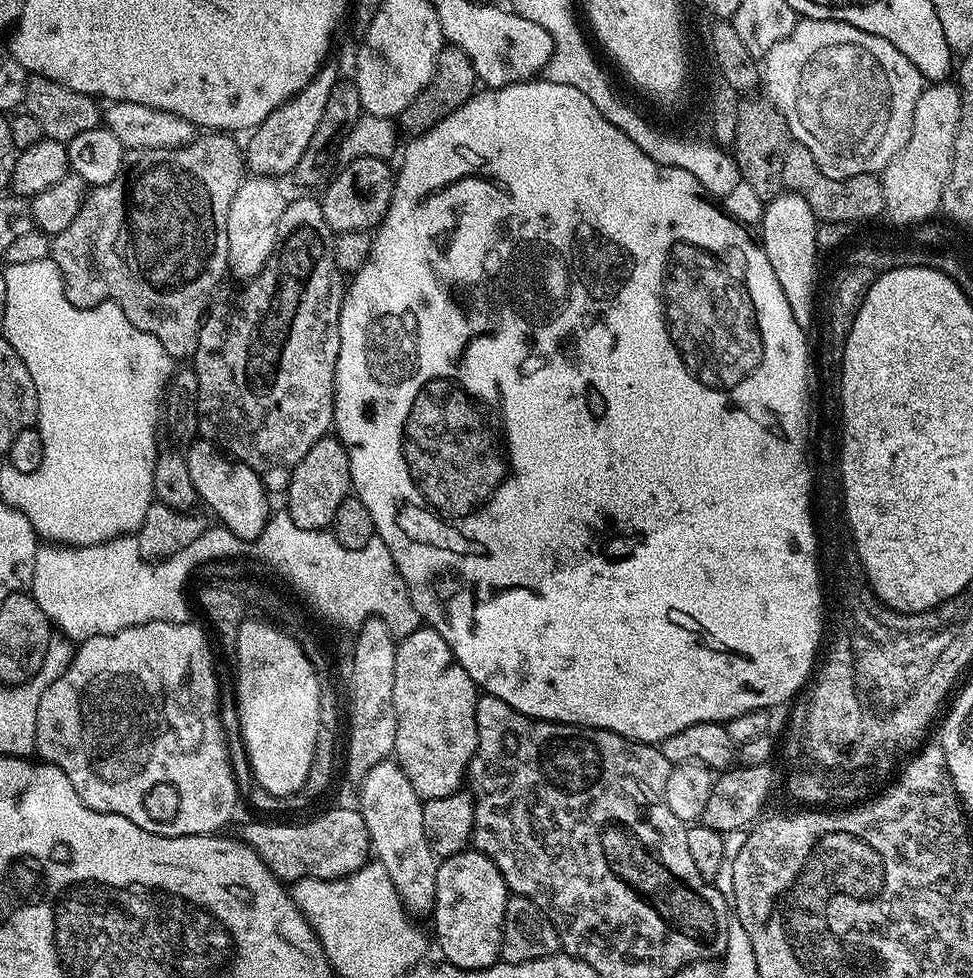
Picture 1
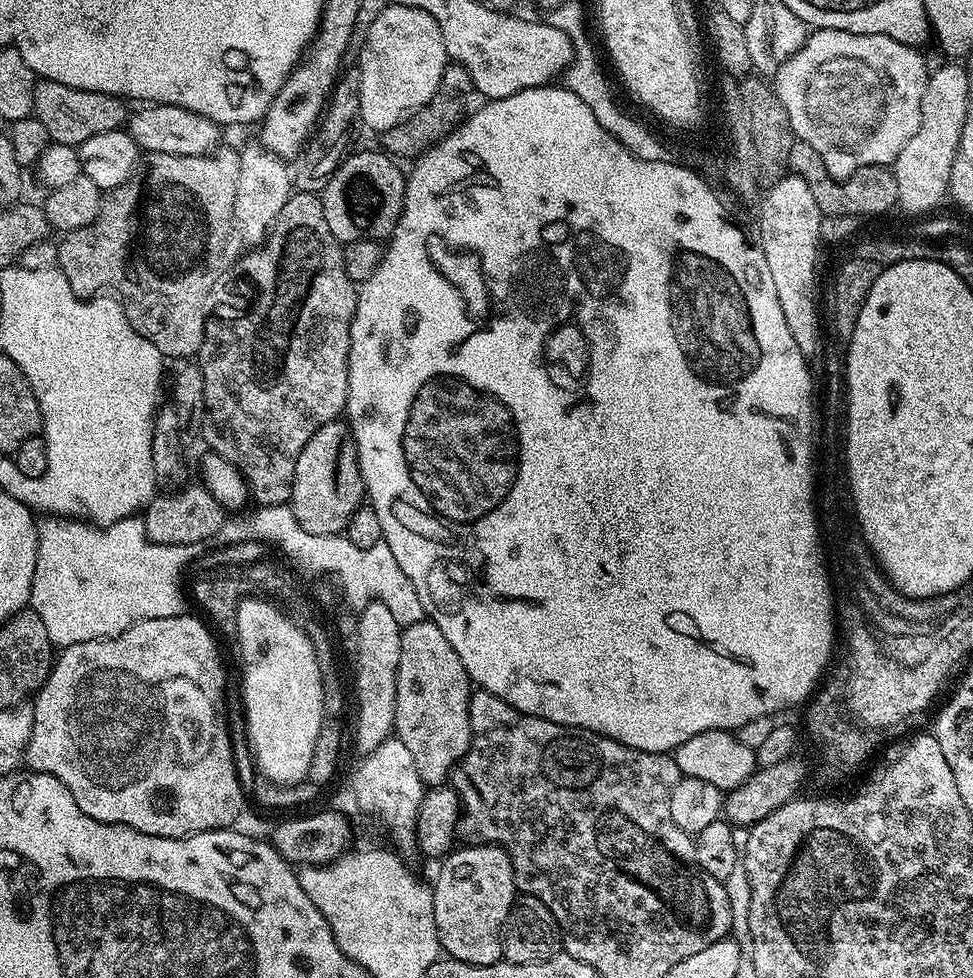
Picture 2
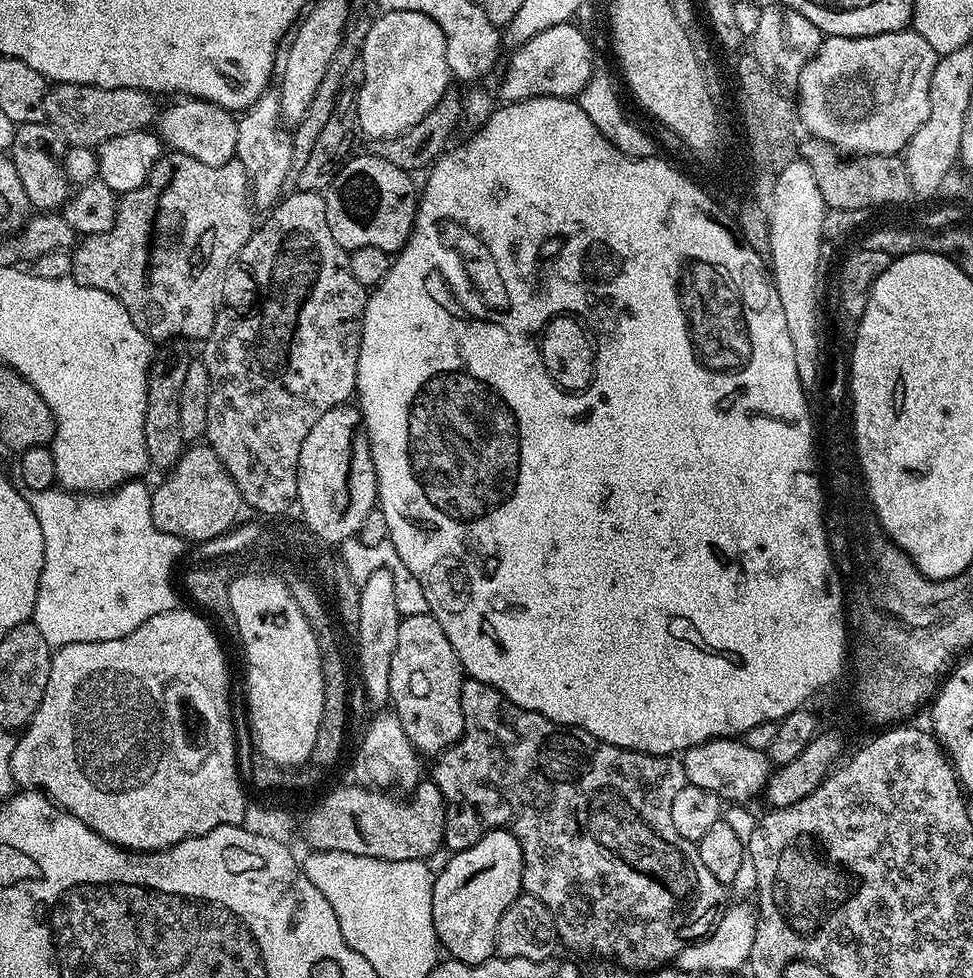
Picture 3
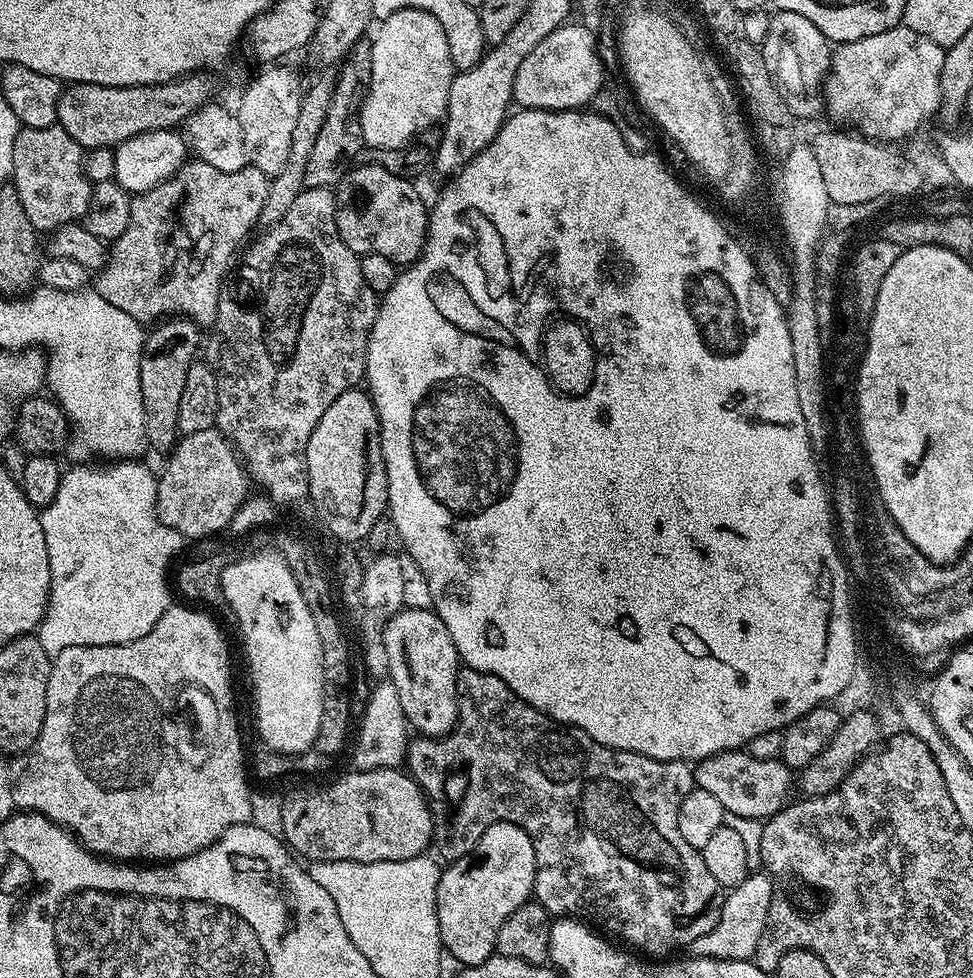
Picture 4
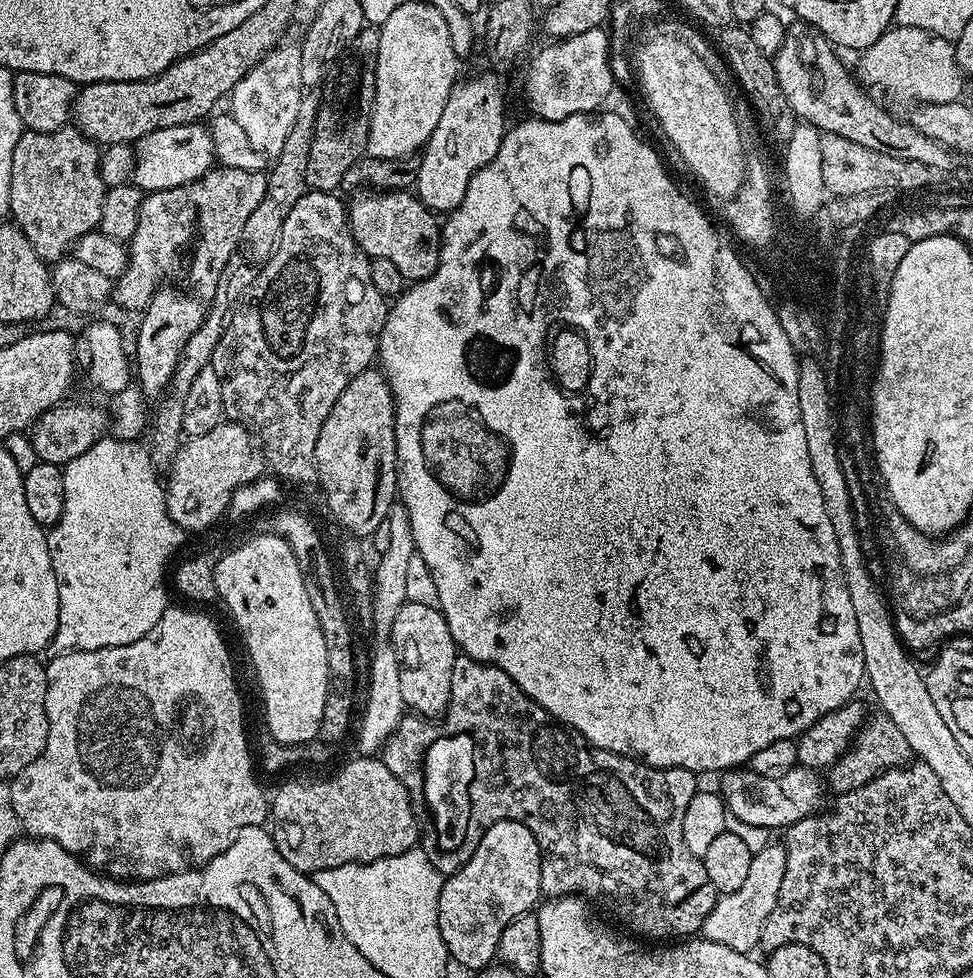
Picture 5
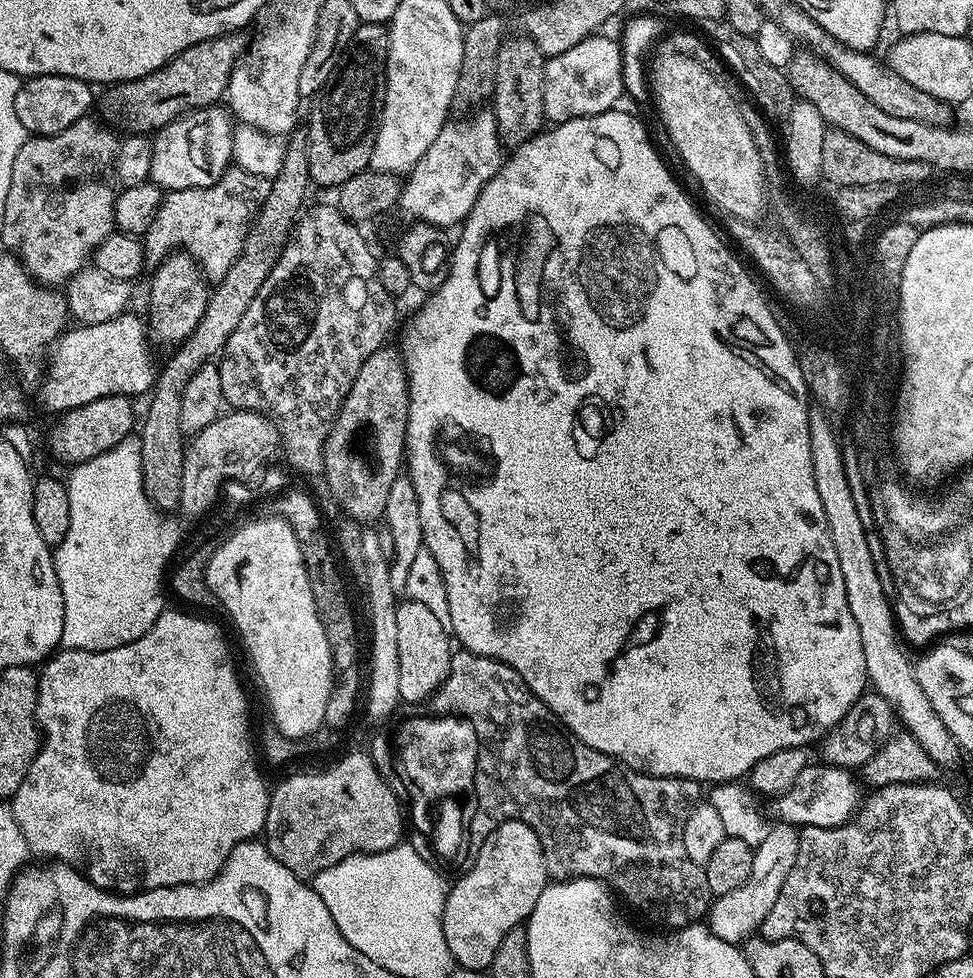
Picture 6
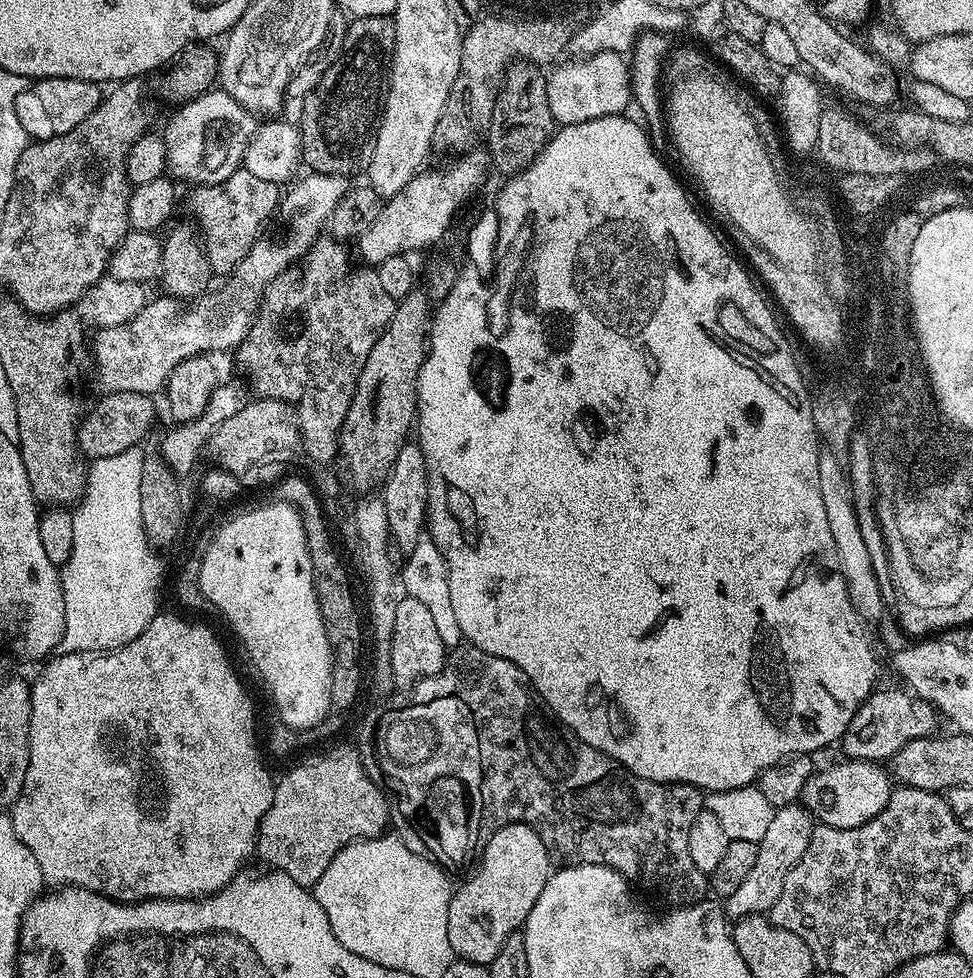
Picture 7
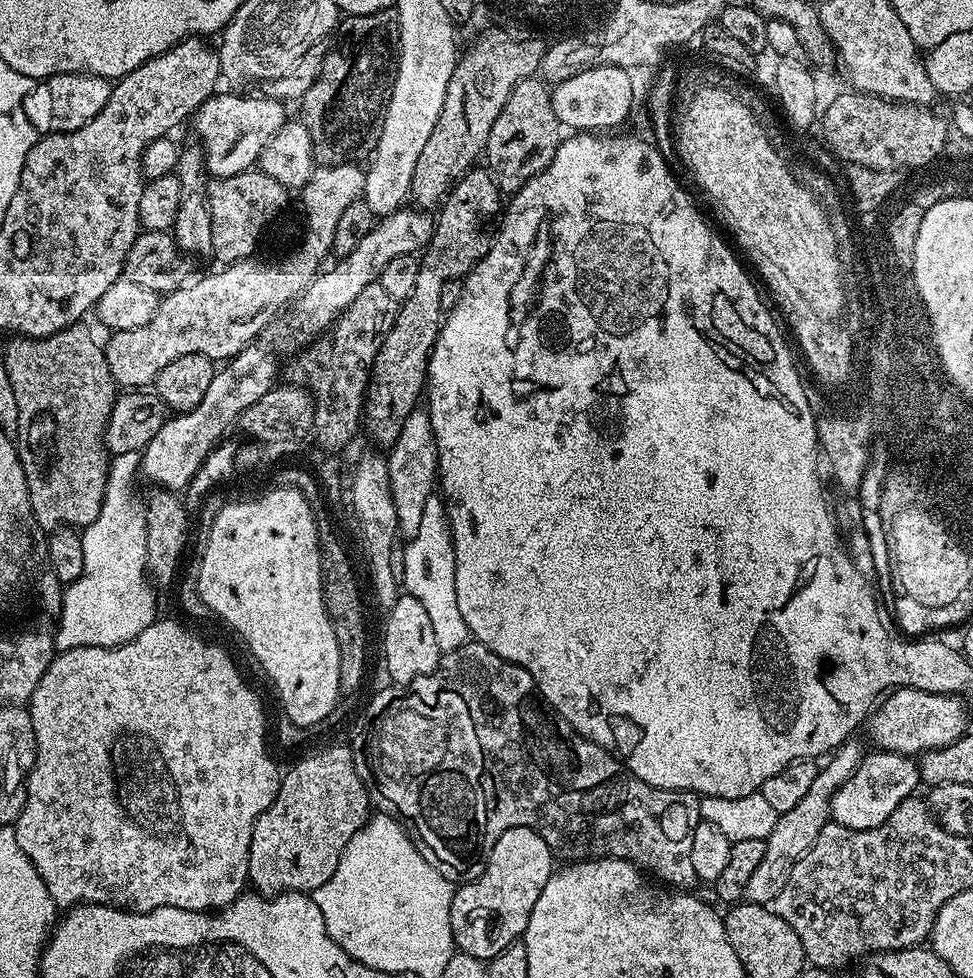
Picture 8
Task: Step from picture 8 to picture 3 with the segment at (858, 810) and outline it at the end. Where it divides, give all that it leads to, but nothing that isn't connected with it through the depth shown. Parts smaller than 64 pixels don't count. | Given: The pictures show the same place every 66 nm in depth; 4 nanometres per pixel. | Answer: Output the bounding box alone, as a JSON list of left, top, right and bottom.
[682,738,774,806]

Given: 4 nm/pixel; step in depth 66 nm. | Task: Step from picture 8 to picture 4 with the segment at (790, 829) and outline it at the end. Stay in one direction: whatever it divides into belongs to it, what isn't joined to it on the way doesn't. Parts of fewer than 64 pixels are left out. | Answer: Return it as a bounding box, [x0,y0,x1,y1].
[690,871,772,960]

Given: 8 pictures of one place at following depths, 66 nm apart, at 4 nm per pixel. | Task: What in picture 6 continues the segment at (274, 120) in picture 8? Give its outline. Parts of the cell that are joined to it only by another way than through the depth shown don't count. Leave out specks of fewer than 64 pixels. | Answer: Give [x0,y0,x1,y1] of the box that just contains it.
[149,106,233,192]

